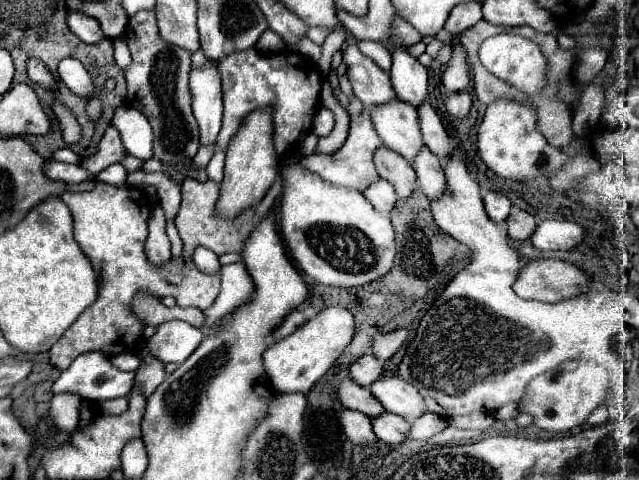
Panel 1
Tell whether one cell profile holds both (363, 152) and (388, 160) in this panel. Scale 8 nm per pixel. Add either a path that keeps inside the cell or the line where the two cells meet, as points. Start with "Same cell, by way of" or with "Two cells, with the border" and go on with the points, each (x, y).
Two cells, with the border (380, 179), (380, 174), (377, 172), (374, 163), (374, 155), (376, 154), (376, 151), (378, 149), (381, 149), (384, 145)

